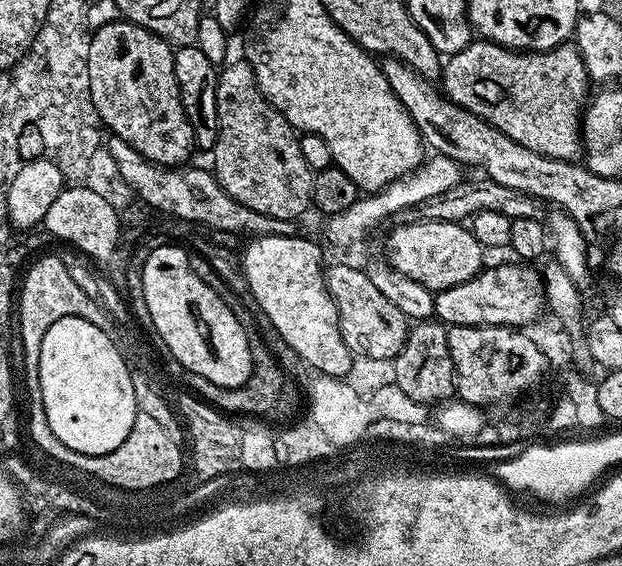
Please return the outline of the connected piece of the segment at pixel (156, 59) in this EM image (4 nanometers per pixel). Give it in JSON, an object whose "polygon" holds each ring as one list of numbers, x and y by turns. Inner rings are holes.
{"polygon":[[122,18,116,19,116,21,116,24,103,24,96,32,94,29,94,31,90,33,89,58,91,62,88,66,87,81,91,84,92,89,94,89,95,102,99,106,99,111,103,112,103,116,106,116,107,123,112,124,113,134,120,136,125,142,129,142,129,146,133,146,133,150,137,150,147,160,153,161,154,164,162,164,164,166,182,165,184,161,186,161,183,159,185,159,190,152,193,152,195,148,195,135,193,134,193,126,189,126,189,118,181,106,179,87,177,86,177,78,175,77,175,53,172,45,141,26,137,26]]}

